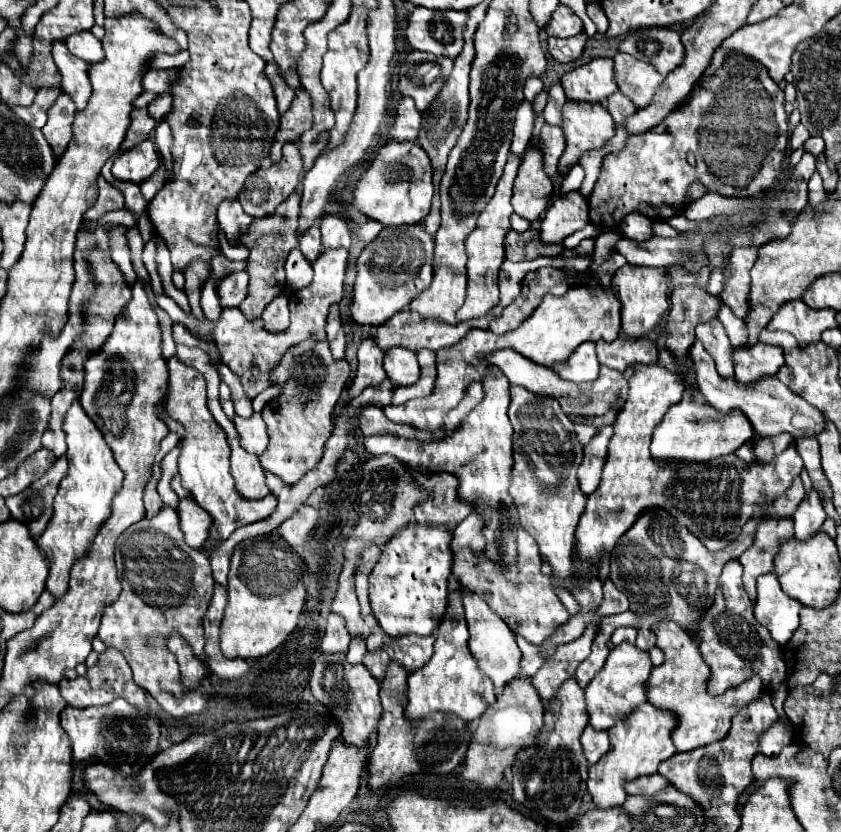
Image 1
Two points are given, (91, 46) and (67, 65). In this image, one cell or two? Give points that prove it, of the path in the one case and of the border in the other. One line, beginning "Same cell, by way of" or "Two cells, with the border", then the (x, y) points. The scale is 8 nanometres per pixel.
Two cells, with the border (65, 41), (68, 50), (70, 50), (70, 52), (74, 54), (74, 56), (77, 56), (78, 58), (85, 60), (89, 65)

